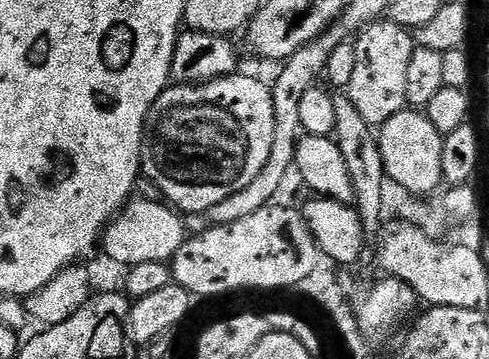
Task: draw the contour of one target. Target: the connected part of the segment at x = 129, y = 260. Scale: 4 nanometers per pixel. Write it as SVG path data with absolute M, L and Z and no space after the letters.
M134 196L125 203L125 209L109 223L101 236L99 246L102 251L105 249L105 254L111 261L118 262L124 268L132 268L152 262L168 263L175 256L175 252L179 252L187 237L185 226L181 223L182 215L164 201L156 201Z

